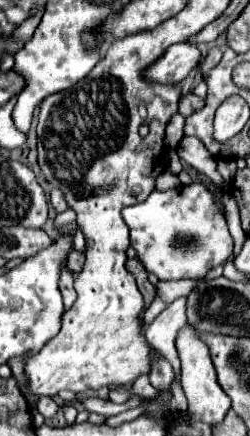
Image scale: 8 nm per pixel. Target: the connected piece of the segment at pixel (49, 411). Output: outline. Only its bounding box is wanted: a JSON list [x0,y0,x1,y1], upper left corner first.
[37,397,61,419]

